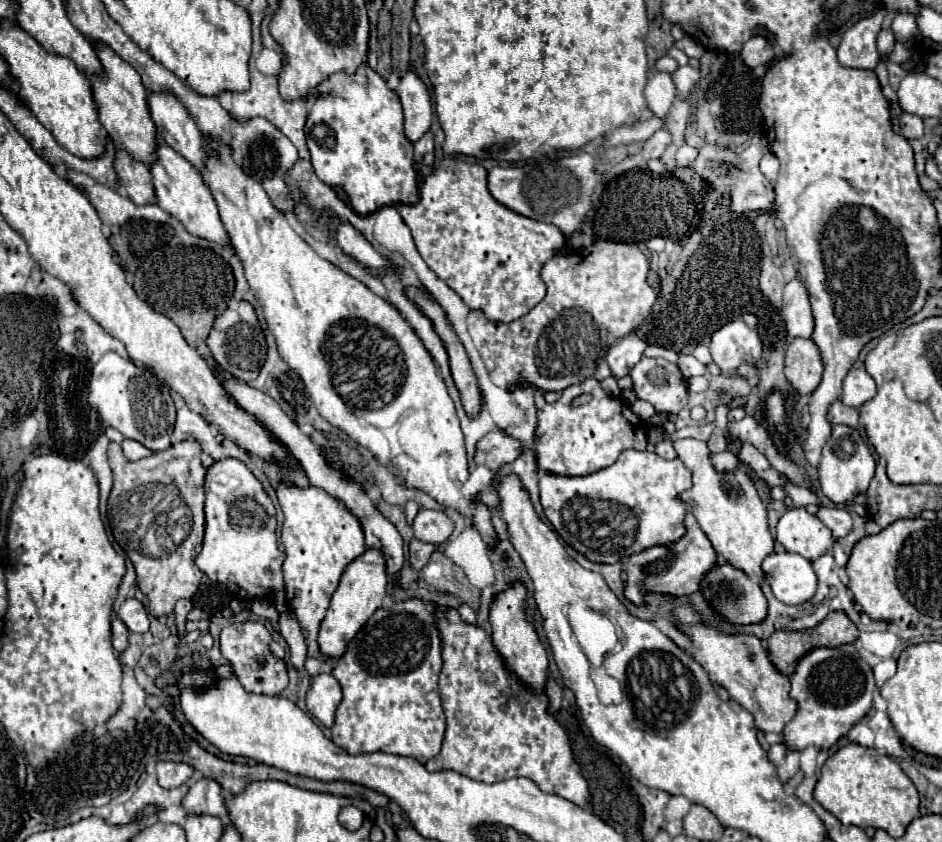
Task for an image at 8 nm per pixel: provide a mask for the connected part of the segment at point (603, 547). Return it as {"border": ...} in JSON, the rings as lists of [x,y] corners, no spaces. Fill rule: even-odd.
{"border":[[[635,449],[623,451],[613,465],[603,467],[591,475],[569,477],[557,473],[541,473],[539,477],[545,517],[551,521],[567,545],[595,563],[617,563],[619,559],[653,547],[655,543],[673,543],[679,539],[679,535],[683,535],[685,507],[677,501],[677,495],[681,491],[687,491],[687,487],[691,487],[691,471],[683,465],[681,459],[669,461],[657,453]]]}

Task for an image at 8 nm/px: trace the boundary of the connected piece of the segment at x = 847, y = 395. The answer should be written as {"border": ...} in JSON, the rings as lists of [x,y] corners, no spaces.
{"border":[[[861,367],[861,369],[851,369],[847,377],[843,379],[843,403],[849,407],[861,407],[869,399],[873,399],[877,393],[873,377]]]}

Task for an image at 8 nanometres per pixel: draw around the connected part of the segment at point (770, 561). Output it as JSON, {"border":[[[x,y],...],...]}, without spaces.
{"border":[[[771,553],[761,565],[773,595],[785,605],[801,605],[815,593],[811,561],[797,553]]]}

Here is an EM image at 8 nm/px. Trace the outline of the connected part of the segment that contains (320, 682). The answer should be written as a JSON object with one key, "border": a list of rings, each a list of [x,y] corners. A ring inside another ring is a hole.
{"border":[[[331,673],[315,675],[309,681],[307,689],[307,709],[311,715],[315,715],[325,727],[331,727],[335,721],[335,707],[339,705],[341,699],[341,687],[335,683]]]}

